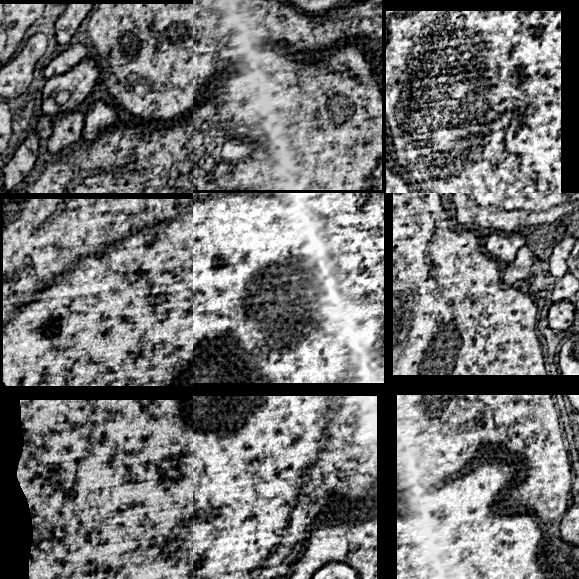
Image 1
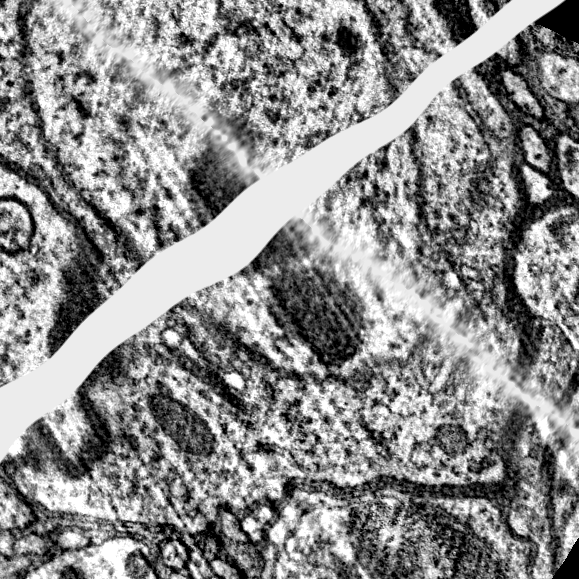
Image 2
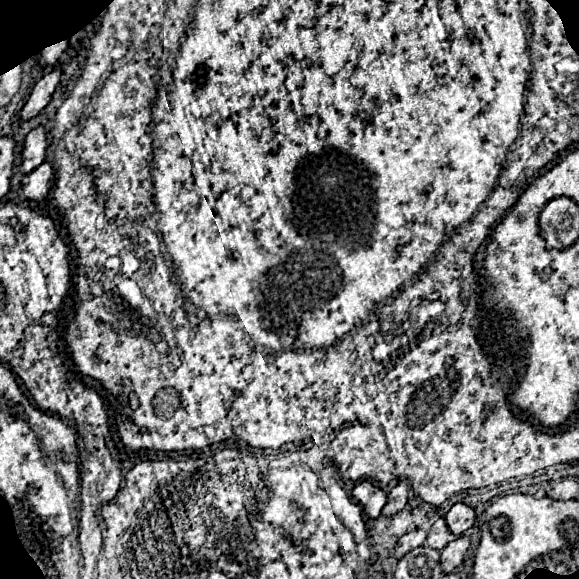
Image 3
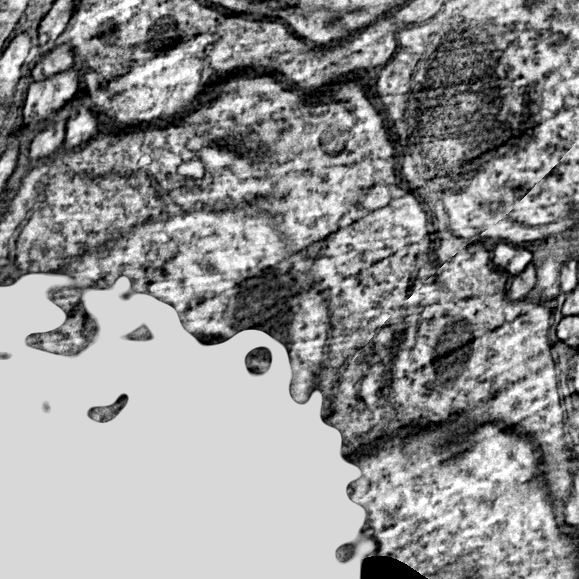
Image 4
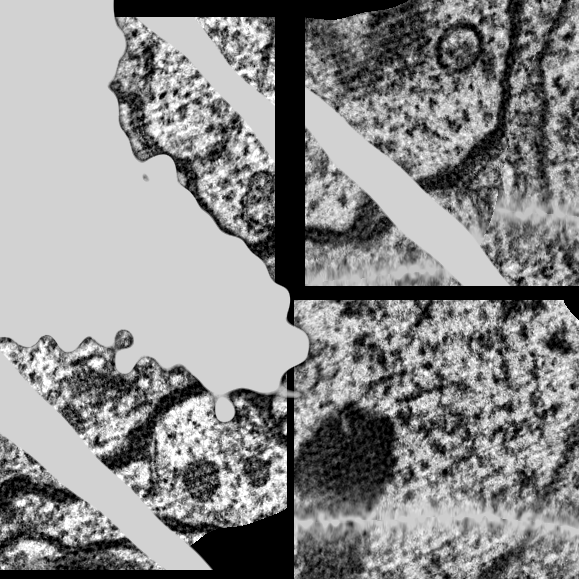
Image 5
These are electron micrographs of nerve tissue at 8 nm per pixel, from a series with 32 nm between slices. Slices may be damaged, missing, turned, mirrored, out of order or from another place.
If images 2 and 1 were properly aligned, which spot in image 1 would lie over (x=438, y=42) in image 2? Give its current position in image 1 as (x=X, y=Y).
(x=20, y=241)

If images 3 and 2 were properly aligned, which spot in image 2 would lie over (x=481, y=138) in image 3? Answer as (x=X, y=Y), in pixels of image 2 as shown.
(x=81, y=134)

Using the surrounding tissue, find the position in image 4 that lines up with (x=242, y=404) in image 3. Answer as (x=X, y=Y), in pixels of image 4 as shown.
(x=371, y=205)

